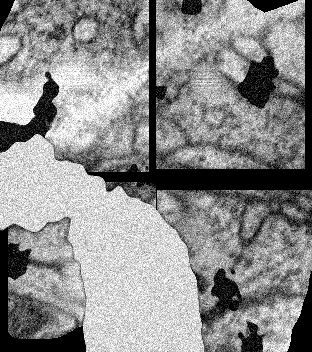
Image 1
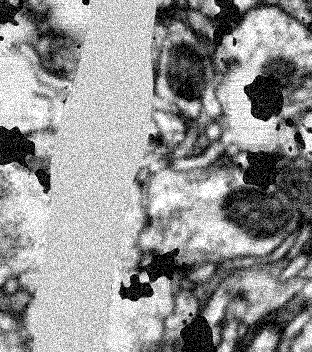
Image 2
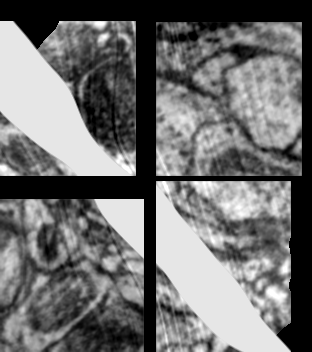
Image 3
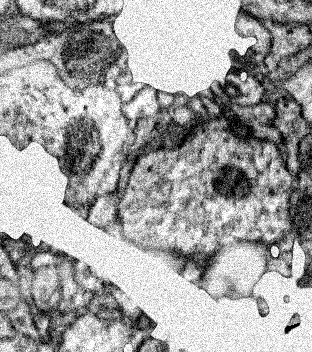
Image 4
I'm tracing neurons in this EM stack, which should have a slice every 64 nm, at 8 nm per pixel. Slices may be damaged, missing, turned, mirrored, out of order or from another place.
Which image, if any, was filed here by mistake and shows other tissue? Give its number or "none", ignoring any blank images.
1

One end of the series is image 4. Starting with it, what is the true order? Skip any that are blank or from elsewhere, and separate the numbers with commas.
4, 2, 3

